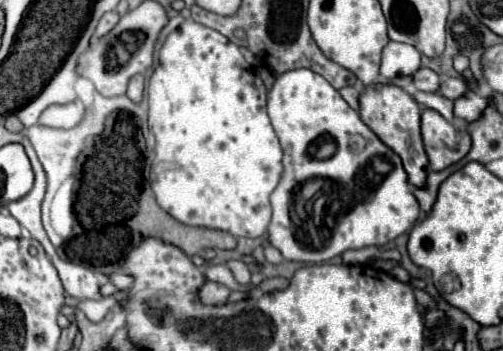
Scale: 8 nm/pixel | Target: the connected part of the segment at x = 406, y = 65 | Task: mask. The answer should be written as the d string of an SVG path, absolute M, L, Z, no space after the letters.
M390 41L382 51L382 67L380 75L386 79L394 79L400 75L414 75L420 69L420 53L416 47L408 43Z

